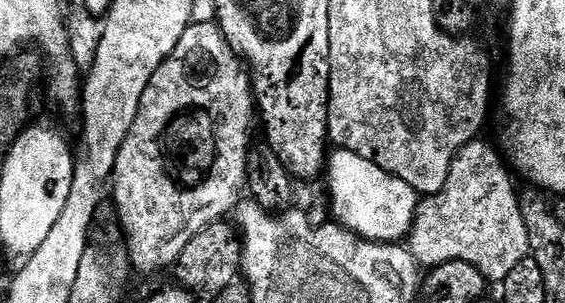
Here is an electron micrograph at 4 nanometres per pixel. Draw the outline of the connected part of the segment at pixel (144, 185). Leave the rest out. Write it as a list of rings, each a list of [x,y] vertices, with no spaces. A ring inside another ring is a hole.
[[[191,23],[184,30],[176,50],[148,82],[136,122],[132,122],[132,130],[128,130],[128,138],[124,138],[116,158],[112,177],[114,204],[126,231],[124,243],[135,273],[173,269],[184,246],[204,226],[229,217],[247,187],[246,159],[252,147],[250,123],[256,120],[252,76],[238,53],[228,46],[217,23],[198,23]]]

